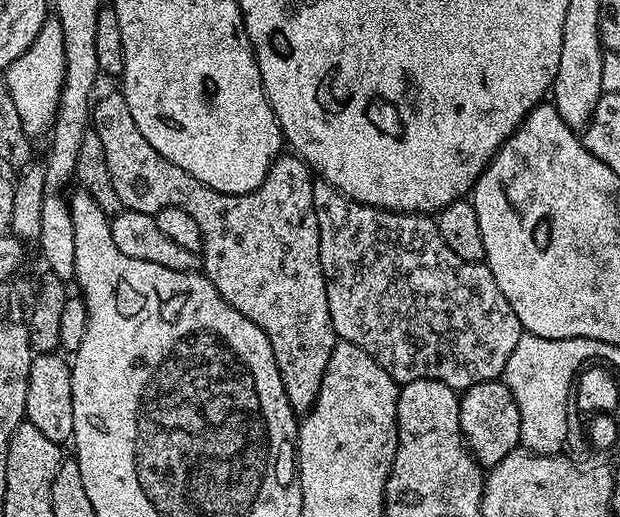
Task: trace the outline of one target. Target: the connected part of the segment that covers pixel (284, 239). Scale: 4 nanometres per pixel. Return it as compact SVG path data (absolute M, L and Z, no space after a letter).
M124 93L105 94L101 99L98 97L92 103L91 129L96 132L103 144L103 152L107 155L107 172L111 172L111 184L115 184L115 192L119 192L119 200L124 209L154 215L159 213L164 206L183 208L183 212L188 212L195 219L195 224L199 224L199 232L201 233L201 252L199 257L205 277L211 280L211 284L215 284L219 296L223 296L223 300L227 300L227 304L231 304L231 308L235 308L235 312L243 312L243 316L247 316L247 320L251 320L259 328L263 328L267 340L271 340L271 352L275 352L275 364L279 364L279 376L283 380L285 395L291 404L294 414L298 416L308 414L319 396L321 381L327 372L327 360L331 360L333 347L339 341L337 335L333 332L331 312L327 308L327 284L325 283L323 268L319 260L319 220L317 219L315 196L313 195L315 175L309 169L309 165L292 152L282 153L271 164L269 174L263 180L263 184L259 184L259 188L255 188L249 194L224 194L223 192L215 192L211 188L207 188L202 182L195 180L195 176L187 176L187 172L183 172L183 168L175 168L175 164L171 164L171 160L159 156L159 152L155 152L155 148L151 148L151 144L147 144L146 138L143 137L143 132L139 132L138 126L135 125L135 119L131 116L131 108L127 108L127 100Z

